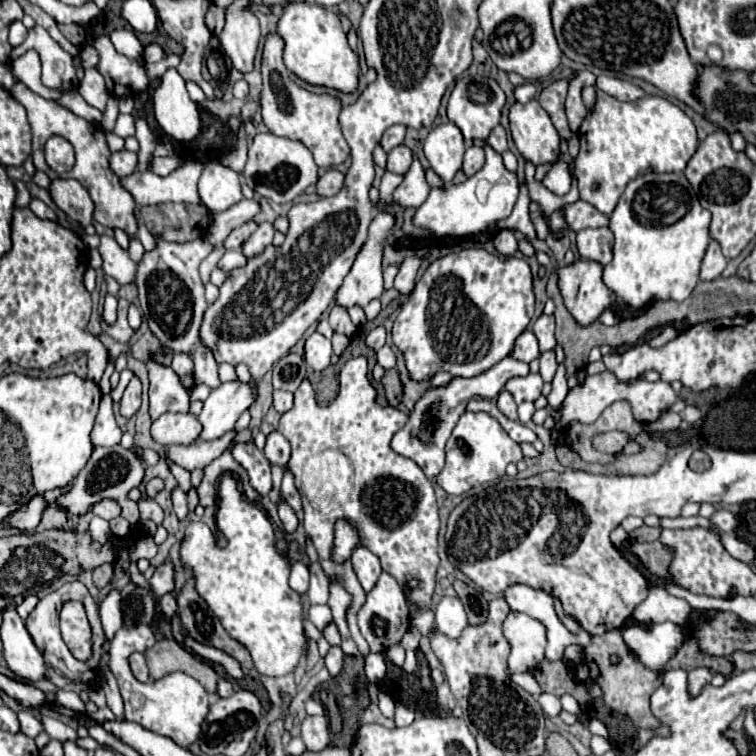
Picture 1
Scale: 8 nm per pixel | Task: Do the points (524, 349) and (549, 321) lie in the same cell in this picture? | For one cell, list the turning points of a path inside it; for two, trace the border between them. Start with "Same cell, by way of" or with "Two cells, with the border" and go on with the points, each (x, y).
Two cells, with the border (529, 327), (533, 331), (533, 334), (535, 334), (535, 336), (537, 337), (540, 353)

